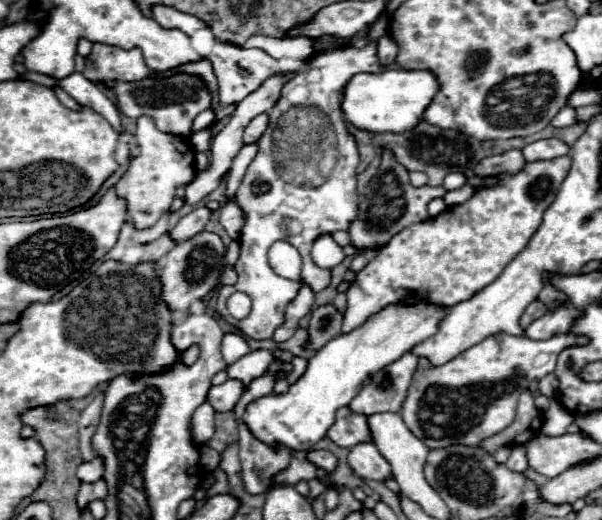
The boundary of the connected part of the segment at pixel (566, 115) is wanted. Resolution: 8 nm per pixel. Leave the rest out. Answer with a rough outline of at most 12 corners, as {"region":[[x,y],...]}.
{"region":[[566,105],[554,119],[554,127],[576,123],[576,109]]}

